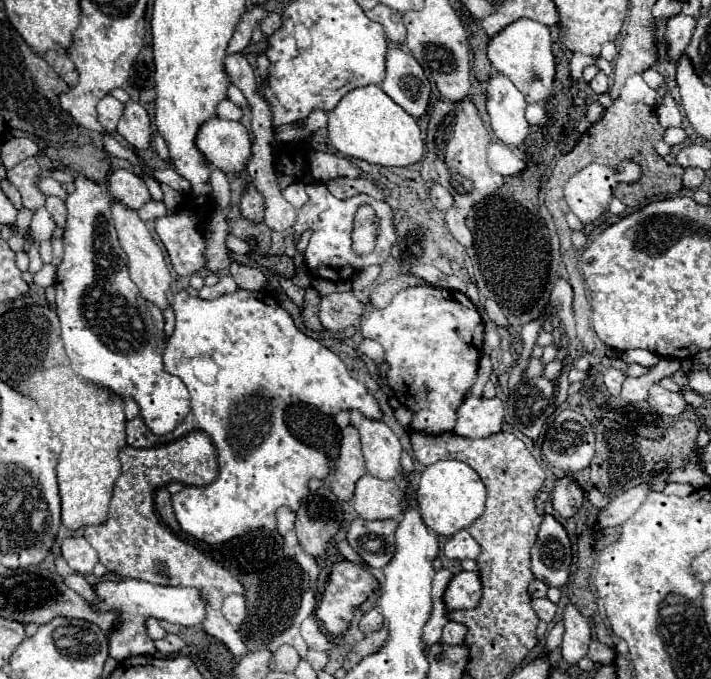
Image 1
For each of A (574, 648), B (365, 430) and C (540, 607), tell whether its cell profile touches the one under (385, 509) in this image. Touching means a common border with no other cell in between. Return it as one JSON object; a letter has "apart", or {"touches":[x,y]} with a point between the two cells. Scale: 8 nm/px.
{"A":"apart","B":{"touches":[379,477]},"C":"apart"}

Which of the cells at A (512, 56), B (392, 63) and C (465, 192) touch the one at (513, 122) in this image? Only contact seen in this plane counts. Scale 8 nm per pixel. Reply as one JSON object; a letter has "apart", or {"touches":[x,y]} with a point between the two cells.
{"A":{"touches":[513,84]},"B":"apart","C":{"touches":[498,137]}}

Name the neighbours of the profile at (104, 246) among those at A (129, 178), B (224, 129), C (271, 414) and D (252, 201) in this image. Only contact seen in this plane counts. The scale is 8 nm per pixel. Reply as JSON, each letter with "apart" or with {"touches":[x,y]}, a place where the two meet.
{"A":{"touches":[108,192]},"B":"apart","C":{"touches":[181,381]},"D":"apart"}

